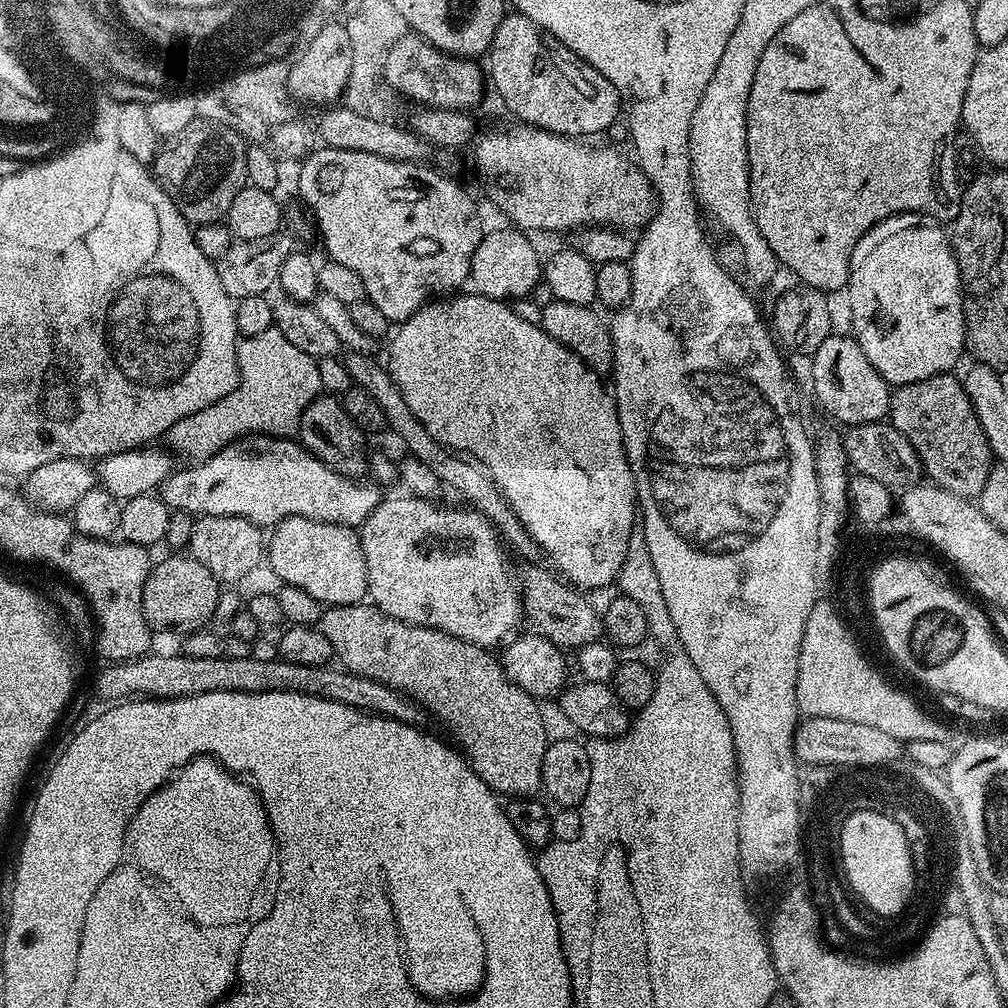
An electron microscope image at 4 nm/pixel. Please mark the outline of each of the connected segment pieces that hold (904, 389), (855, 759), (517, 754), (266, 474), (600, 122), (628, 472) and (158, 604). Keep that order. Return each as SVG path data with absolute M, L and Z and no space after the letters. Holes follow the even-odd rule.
M939 372L925 380L899 385L888 401L887 419L914 446L920 467L931 483L959 496L979 497L986 478L990 478L994 457L959 375Z
M817 716L807 717L797 725L792 737L792 747L796 758L801 763L806 762L805 765L808 766L834 764L865 767L871 765L870 762L876 758L894 760L902 754L901 743L891 738L890 734L875 729L874 726Z
M371 602L325 607L321 611L318 627L326 634L335 659L347 671L374 678L411 696L431 715L433 712L452 731L453 738L460 743L458 748L464 759L493 793L504 798L532 798L541 791L542 758L550 743L550 735L544 729L544 716L540 713L541 705L507 677L504 665L489 649L462 642L433 628L390 618Z
M246 436L233 440L210 459L193 463L188 467L192 468L177 467L169 474L160 483L158 495L169 510L186 512L193 518L237 516L261 526L275 526L286 518L297 516L314 518L318 522L359 526L377 508L382 499L381 489L377 485L335 472L314 454L307 452L303 444L283 436Z
M505 14L494 30L492 47L486 53L486 72L500 100L517 121L573 138L596 138L622 112L620 91L594 66L562 46L542 26L519 14Z
M452 294L447 298L440 298L435 302L425 304L409 320L405 320L399 325L400 333L396 337L394 337L395 335L391 337L391 340L393 340L392 345L388 348L386 367L391 372L398 390L402 390L402 398L406 398L410 410L414 410L414 415L418 417L419 422L422 422L422 426L440 444L445 446L476 444L477 458L475 457L475 459L483 465L487 475L500 489L506 502L513 508L514 514L518 516L518 521L525 527L530 538L537 543L537 546L543 552L547 563L567 583L577 590L604 588L608 583L611 585L622 566L630 534L638 520L636 483L632 477L632 468L628 465L628 455L624 449L624 435L620 429L620 419L616 413L615 399L610 395L606 384L606 389L604 389L604 384L600 381L603 379L592 369L586 367L582 358L578 358L570 349L562 346L562 342L550 338L550 334L546 334L540 325L530 325L529 322L521 319L518 314L514 314L514 310L505 301L486 298L479 294L471 294L472 296L456 295L460 294ZM472 420L484 420L488 432L476 433L472 429Z
M168 554L164 561L153 563L152 573L146 578L146 586L142 590L142 610L144 611L144 617L148 623L148 627L155 630L157 633L160 632L180 632L179 634L187 634L189 632L198 632L205 627L204 624L207 620L211 621L215 614L215 607L218 603L220 591L222 589L221 581L214 578L214 574L210 574L210 570L206 570L206 566L202 566L202 562L198 562L191 556L191 554Z

